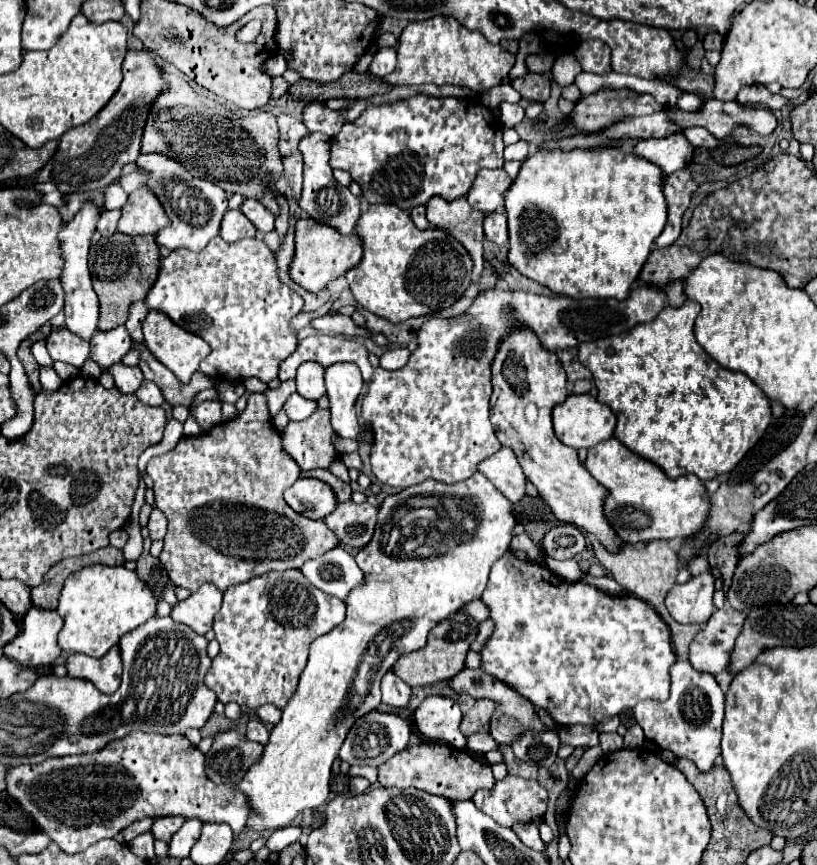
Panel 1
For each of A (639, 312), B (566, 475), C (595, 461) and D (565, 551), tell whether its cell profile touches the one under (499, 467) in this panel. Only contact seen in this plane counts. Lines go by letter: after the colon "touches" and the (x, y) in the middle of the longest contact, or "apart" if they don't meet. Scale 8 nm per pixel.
A: touches (488, 457)
B: touches (517, 459)
C: apart
D: apart

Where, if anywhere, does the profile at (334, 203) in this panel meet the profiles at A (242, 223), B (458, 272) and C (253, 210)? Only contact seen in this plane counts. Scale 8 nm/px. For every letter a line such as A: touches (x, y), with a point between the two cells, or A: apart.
A: apart
B: touches (358, 219)
C: apart

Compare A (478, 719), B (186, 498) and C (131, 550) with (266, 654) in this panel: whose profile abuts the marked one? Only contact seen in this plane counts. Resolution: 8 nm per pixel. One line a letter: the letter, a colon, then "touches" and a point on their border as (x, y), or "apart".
A: apart
B: touches (261, 576)
C: apart

